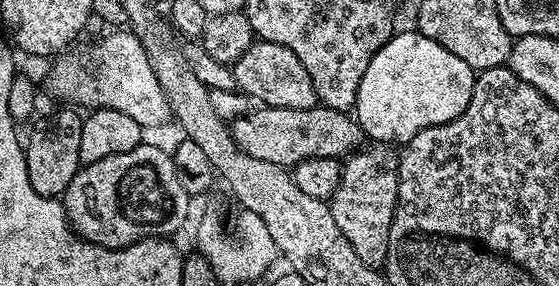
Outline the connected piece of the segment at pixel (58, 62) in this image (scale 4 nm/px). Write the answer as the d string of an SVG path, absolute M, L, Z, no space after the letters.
M109 32L94 46L81 51L70 48L56 55L52 62L53 67L45 78L45 90L61 101L58 103L73 108L85 106L124 112L142 128L161 126L170 121L167 96L163 96L163 88L159 88L159 76L155 76L143 44L139 44L132 32Z

